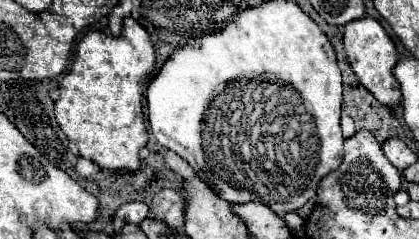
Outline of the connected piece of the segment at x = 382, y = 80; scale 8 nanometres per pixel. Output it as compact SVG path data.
M374 18L352 20L352 22L342 26L342 36L344 36L344 50L348 56L348 62L354 70L354 74L358 76L360 84L366 90L370 90L370 94L378 102L382 102L386 106L400 104L400 86L392 74L392 68L398 62L398 52L396 52L394 42L386 34L386 30L380 26L380 22Z

